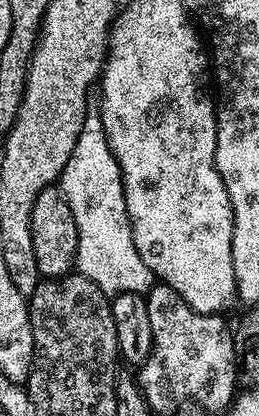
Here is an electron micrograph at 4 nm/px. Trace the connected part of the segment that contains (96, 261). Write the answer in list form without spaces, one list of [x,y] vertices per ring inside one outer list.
[[[71,208],[71,212],[79,238],[77,271],[96,282],[96,286],[100,286],[100,290],[111,298],[122,292],[149,292],[152,274],[148,266],[144,266],[136,250],[128,210],[122,212],[122,208]]]

